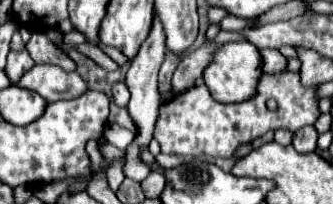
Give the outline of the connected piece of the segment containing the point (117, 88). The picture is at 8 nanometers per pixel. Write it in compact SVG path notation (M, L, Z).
M115 83L113 85L113 103L117 107L125 107L129 101L129 89L125 89L125 83Z

